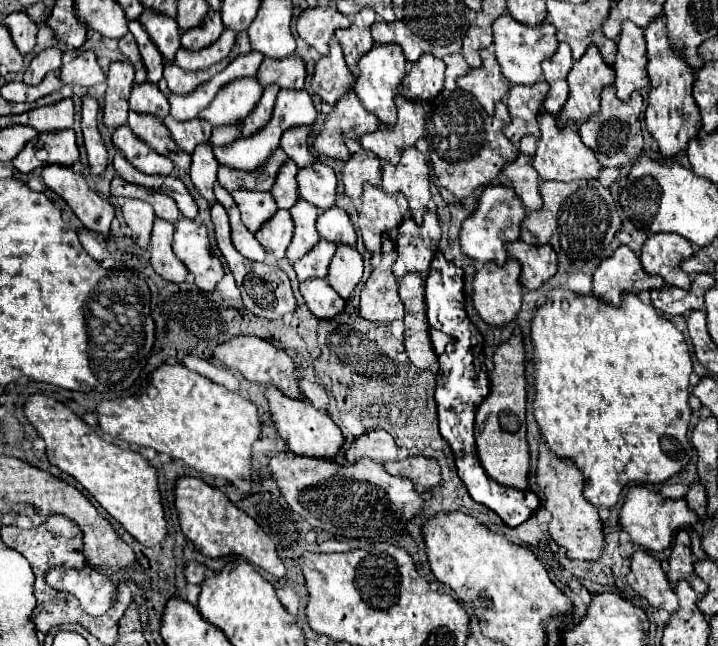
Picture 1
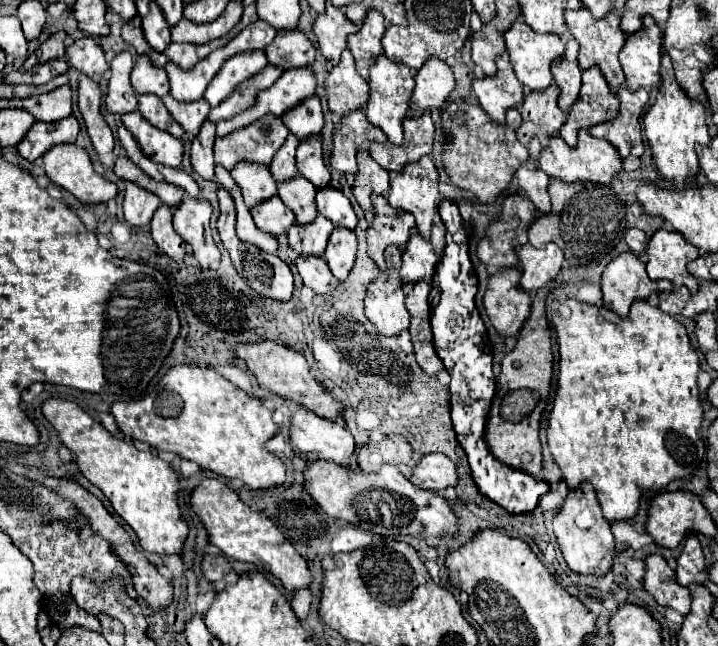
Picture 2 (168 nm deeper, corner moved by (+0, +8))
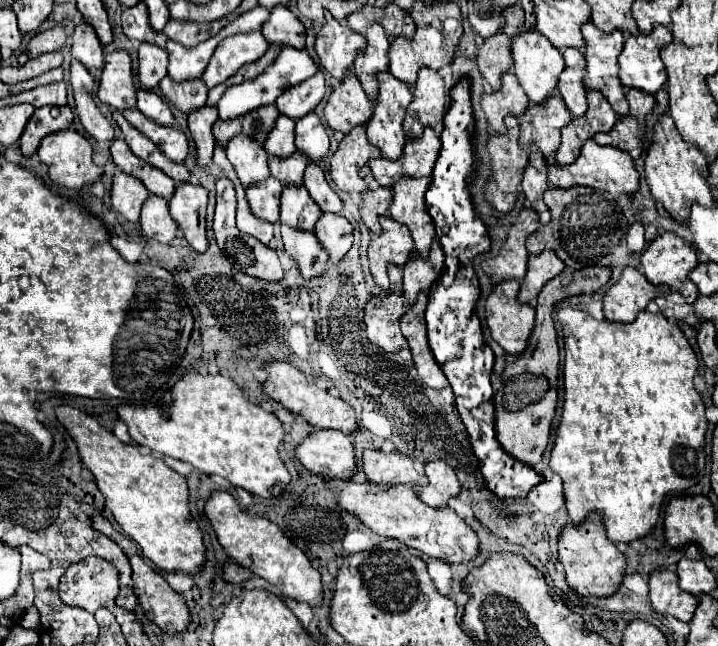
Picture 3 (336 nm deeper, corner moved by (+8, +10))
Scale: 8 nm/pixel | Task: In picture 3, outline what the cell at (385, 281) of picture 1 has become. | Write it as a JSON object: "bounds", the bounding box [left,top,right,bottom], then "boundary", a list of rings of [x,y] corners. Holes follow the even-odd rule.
{"bounds":[363,291,407,351],"boundary":[[[389,291],[381,301],[369,299],[363,311],[367,337],[371,343],[383,351],[399,351],[407,347],[407,339],[399,327],[399,319],[407,311],[407,303],[397,291]]]}

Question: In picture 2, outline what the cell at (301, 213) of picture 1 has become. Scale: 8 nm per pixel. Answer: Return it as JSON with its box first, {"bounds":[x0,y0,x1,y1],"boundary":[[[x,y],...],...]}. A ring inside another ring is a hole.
{"bounds":[279,175,317,223],"boundary":[[[301,175],[279,183],[279,197],[295,213],[297,223],[311,223],[317,217],[315,191],[315,185]]]}

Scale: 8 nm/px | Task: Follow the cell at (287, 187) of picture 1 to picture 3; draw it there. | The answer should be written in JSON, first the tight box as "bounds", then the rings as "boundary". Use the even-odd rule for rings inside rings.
{"bounds":[265,115,295,157],"boundary":[[[281,115],[273,127],[273,131],[267,135],[267,141],[265,141],[265,151],[271,155],[271,157],[289,157],[289,153],[295,153],[295,145],[293,145],[293,139],[295,139],[295,121]]]}

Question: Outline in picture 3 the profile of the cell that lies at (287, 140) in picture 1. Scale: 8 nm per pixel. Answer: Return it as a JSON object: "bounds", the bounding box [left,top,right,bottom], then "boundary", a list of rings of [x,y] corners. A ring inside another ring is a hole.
{"bounds":[277,73,325,119],"boundary":[[[321,73],[313,75],[311,79],[299,83],[297,87],[289,87],[277,101],[277,109],[281,115],[287,115],[289,119],[301,119],[309,115],[323,99],[325,95],[325,79]]]}

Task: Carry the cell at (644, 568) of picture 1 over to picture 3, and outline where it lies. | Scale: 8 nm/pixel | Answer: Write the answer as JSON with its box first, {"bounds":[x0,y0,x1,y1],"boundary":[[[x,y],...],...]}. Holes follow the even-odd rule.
{"bounds":[649,569,697,623],"boundary":[[[655,569],[649,577],[649,601],[655,611],[673,615],[675,619],[689,623],[697,607],[697,597],[685,593],[677,585],[677,575],[669,569]]]}

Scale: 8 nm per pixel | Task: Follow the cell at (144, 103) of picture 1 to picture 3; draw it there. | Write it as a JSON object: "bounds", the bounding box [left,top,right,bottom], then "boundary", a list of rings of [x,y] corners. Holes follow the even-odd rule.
{"bounds":[137,45,167,89],"boundary":[[[139,45],[139,69],[137,81],[141,89],[153,89],[167,75],[167,53],[157,45]]]}

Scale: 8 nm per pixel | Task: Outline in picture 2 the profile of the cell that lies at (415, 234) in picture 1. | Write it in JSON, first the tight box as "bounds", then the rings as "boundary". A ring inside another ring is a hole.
{"bounds":[401,227,445,283],"boundary":[[[435,227],[431,241],[425,243],[419,233],[409,239],[409,247],[403,251],[403,267],[401,267],[401,279],[403,283],[419,283],[427,281],[435,275],[437,263],[441,261],[441,253],[445,249],[445,231]]]}

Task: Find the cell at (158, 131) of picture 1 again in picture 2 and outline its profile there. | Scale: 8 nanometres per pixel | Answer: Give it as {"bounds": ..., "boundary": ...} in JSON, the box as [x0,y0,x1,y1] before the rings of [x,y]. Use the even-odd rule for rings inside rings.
{"bounds":[137,95,183,139],"boundary":[[[139,95],[139,105],[137,111],[157,129],[163,129],[167,133],[171,133],[173,137],[181,139],[183,137],[183,129],[179,127],[179,123],[171,117],[171,113],[167,111],[167,107],[163,105],[161,97],[157,95]]]}

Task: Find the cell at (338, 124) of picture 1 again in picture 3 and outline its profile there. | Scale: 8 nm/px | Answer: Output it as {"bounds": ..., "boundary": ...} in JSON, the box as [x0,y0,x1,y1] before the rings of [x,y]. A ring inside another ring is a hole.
{"bounds":[329,125,379,193],"boundary":[[[357,125],[351,133],[347,133],[335,155],[331,157],[329,175],[333,183],[347,193],[363,193],[367,189],[365,181],[359,177],[359,169],[367,165],[371,157],[379,157],[377,149],[373,149],[365,137],[365,127]]]}

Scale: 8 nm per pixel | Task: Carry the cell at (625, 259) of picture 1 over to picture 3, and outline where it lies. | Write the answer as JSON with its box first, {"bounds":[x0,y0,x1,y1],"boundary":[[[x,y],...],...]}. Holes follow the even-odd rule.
{"bounds":[603,267,661,323],"boundary":[[[623,267],[623,273],[615,285],[603,297],[603,313],[609,321],[631,323],[639,311],[647,307],[651,299],[659,295],[661,287],[651,285],[635,267]]]}

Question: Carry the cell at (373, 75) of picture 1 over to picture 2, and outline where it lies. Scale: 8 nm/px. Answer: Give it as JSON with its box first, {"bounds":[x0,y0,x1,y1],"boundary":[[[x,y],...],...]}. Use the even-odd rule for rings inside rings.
{"bounds":[365,55,415,145],"boundary":[[[385,55],[377,57],[375,65],[371,67],[371,79],[369,79],[369,103],[365,107],[367,119],[371,125],[379,127],[389,143],[393,145],[401,145],[403,143],[403,119],[409,111],[409,99],[413,95],[413,87],[415,87],[415,79],[413,79],[413,71],[409,71],[409,67],[401,67],[401,63],[393,63],[389,59],[385,59]]]}

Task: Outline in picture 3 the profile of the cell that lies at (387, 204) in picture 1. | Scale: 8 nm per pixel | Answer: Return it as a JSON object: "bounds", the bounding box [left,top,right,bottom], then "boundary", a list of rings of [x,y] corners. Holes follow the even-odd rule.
{"bounds":[369,215,413,289],"boundary":[[[389,215],[379,217],[381,223],[381,235],[375,235],[369,243],[369,263],[371,263],[371,275],[375,283],[381,289],[389,289],[389,277],[387,277],[387,265],[401,267],[407,263],[409,253],[413,251],[413,237],[405,225],[393,221]]]}

